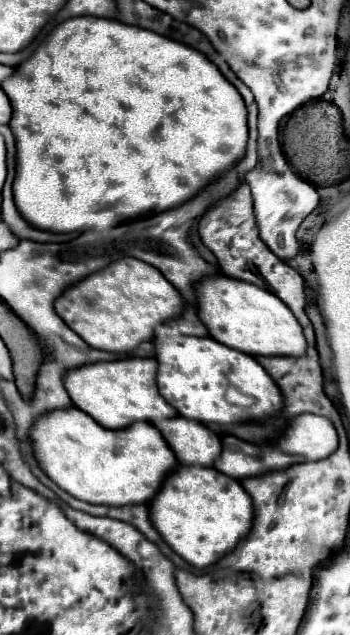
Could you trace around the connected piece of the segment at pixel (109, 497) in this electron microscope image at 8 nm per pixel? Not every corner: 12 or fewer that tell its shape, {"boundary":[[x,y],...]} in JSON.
{"boundary":[[76,407],[30,427],[40,469],[86,503],[146,503],[178,465],[152,423]]}

